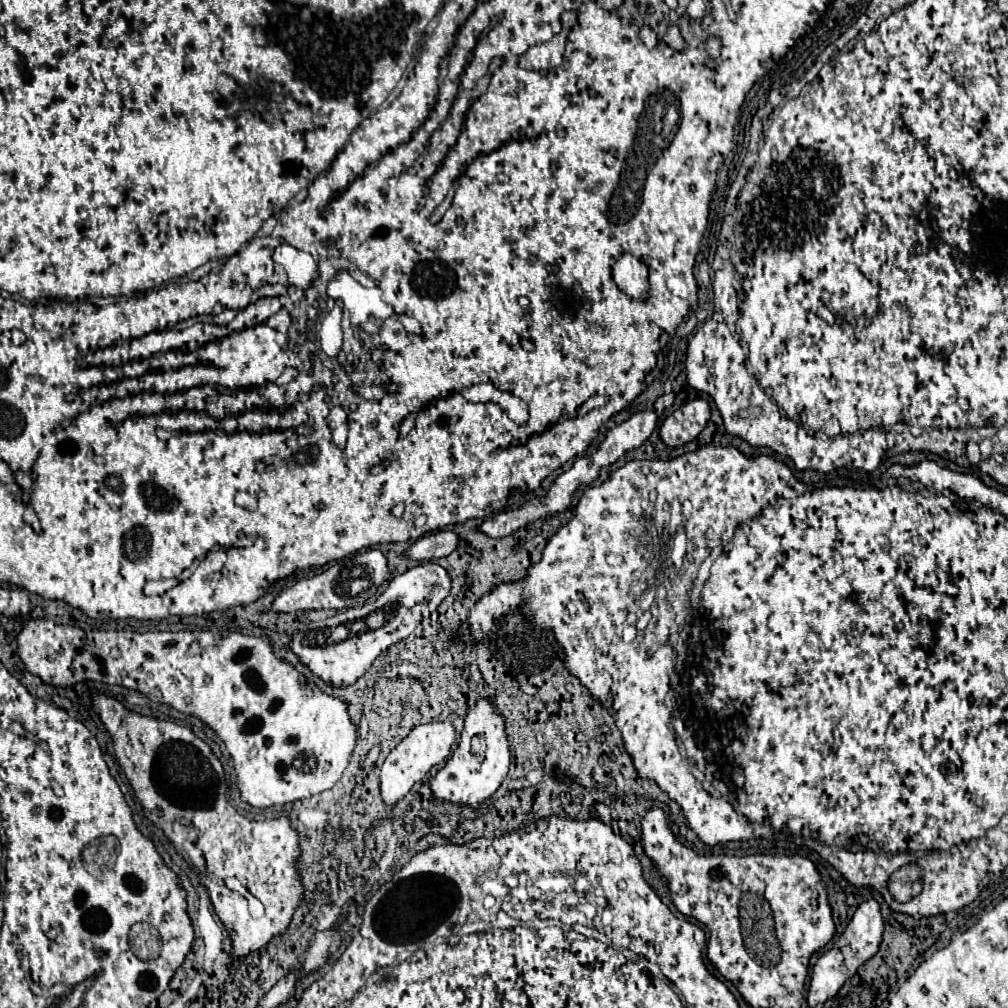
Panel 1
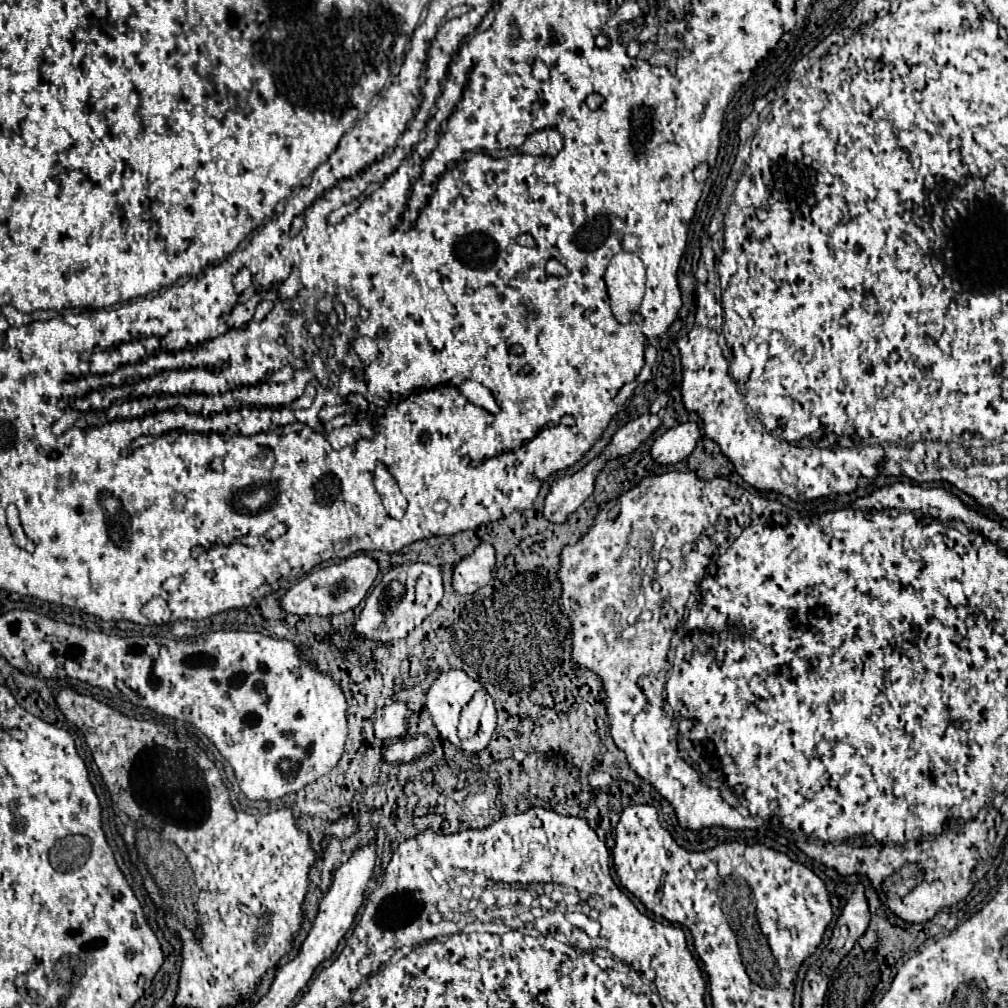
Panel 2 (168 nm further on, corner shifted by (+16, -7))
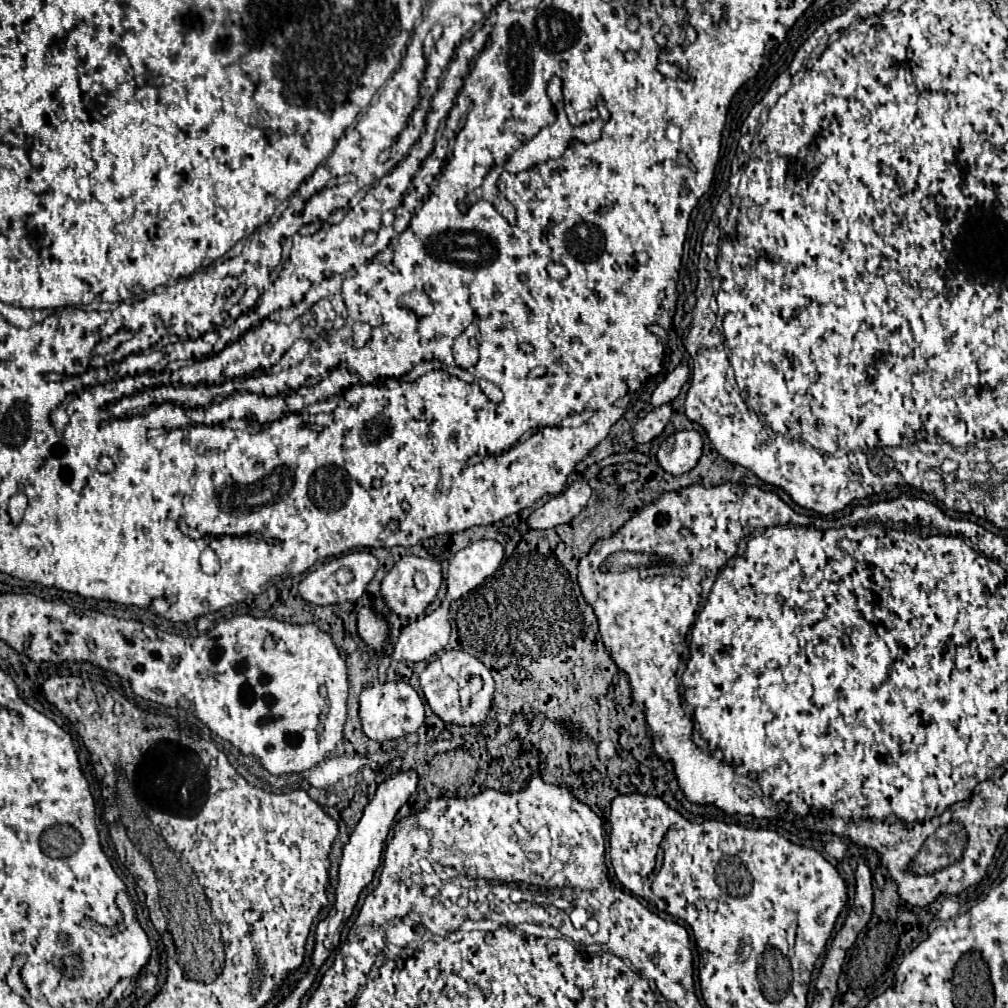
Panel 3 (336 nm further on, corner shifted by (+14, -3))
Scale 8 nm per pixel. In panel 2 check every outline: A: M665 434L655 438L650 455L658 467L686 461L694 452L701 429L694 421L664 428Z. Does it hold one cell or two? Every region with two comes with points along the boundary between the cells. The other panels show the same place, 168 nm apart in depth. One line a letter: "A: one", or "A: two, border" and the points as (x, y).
A: one

